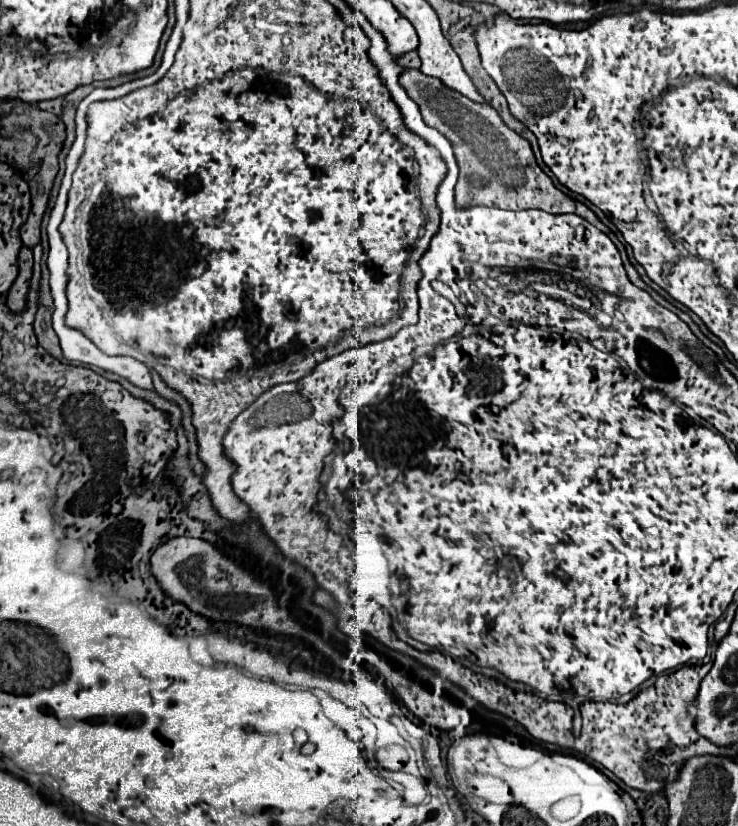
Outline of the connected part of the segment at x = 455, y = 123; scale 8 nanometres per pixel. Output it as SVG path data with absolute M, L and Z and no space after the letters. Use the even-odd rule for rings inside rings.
M413 68L401 72L401 86L421 108L423 120L431 128L435 126L453 144L459 164L459 180L455 186L457 208L497 206L503 210L539 208L551 214L573 212L611 236L611 230L595 216L595 212L591 212L583 202L575 202L553 184L553 180L537 166L529 140L503 124L501 116L489 104L475 104L467 96L445 88L437 78L425 76Z

